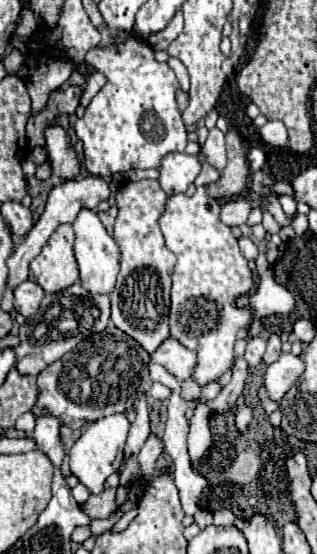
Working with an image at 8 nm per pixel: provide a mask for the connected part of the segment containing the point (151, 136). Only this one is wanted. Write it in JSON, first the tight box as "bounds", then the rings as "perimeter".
{"bounds":[76,31,186,179],"perimeter":[[[122,31],[110,47],[90,49],[86,55],[86,63],[108,77],[108,83],[86,107],[84,117],[76,121],[76,133],[84,143],[84,163],[92,175],[108,179],[108,173],[114,175],[126,173],[130,169],[160,169],[160,161],[164,155],[186,149],[186,125],[174,97],[178,89],[176,75],[168,67],[168,63],[158,63],[154,59],[154,51],[148,43],[132,37],[128,31]]]}

